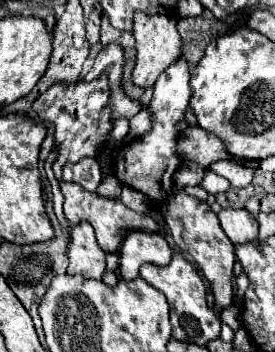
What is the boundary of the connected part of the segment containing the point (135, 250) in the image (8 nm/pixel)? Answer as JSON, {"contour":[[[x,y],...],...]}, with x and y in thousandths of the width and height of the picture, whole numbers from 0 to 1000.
{"contour":[[[498,653],[491,665],[462,665],[455,688],[433,710],[433,778],[447,795],[491,795],[505,784],[505,761],[527,744],[556,744],[571,756],[600,756],[622,744],[622,705],[585,665],[542,665]]]}

